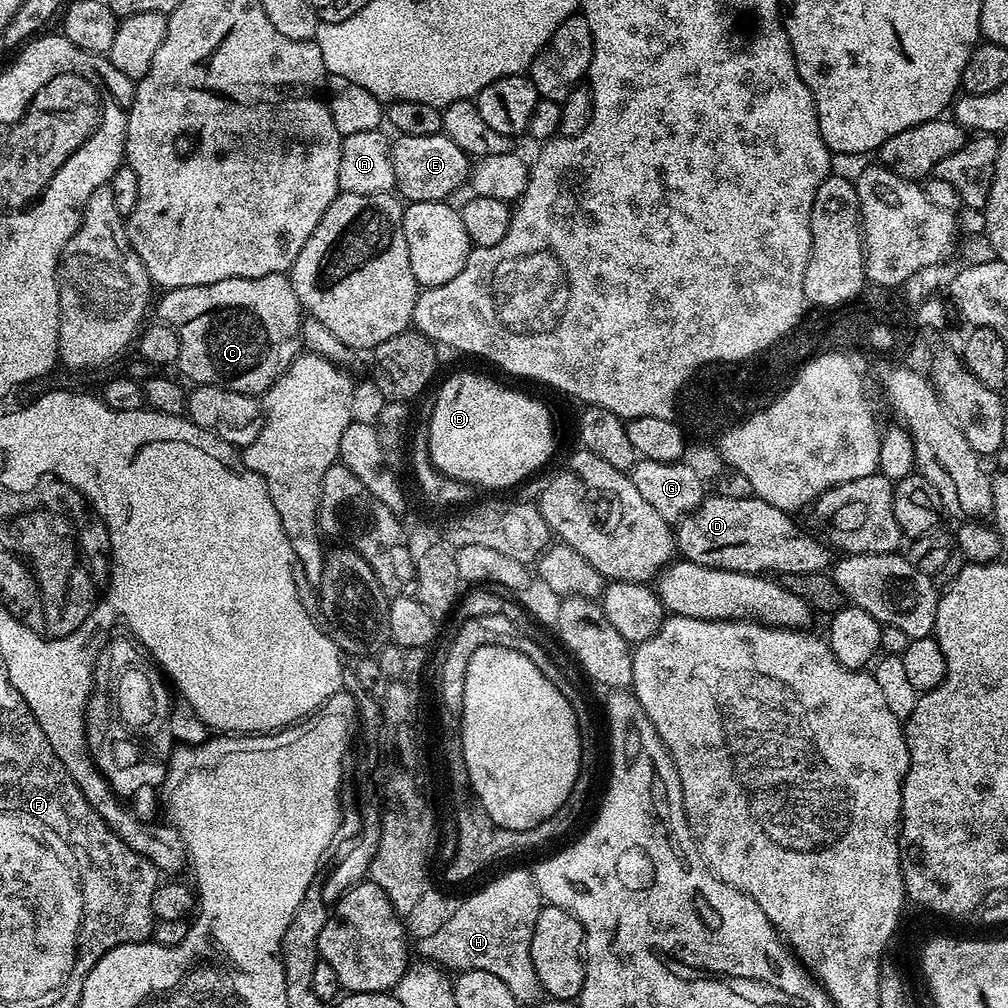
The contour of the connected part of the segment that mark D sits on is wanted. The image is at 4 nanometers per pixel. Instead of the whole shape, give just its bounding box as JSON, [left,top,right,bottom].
[675,494,834,576]

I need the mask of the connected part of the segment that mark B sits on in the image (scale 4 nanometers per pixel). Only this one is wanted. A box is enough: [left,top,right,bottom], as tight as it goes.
[426,372,556,488]

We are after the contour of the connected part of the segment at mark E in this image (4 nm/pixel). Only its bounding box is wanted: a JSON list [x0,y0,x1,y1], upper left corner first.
[391,135,470,204]

